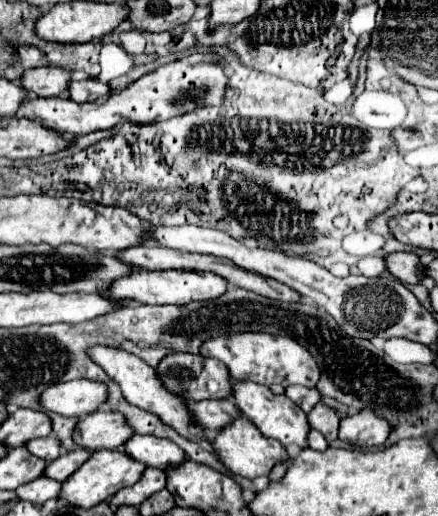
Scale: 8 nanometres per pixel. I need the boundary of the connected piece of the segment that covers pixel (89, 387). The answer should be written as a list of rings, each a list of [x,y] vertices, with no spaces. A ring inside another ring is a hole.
[[[89,379],[67,381],[47,387],[41,393],[41,407],[51,413],[59,413],[63,417],[83,419],[93,413],[101,403],[105,403],[107,391],[105,385]]]

